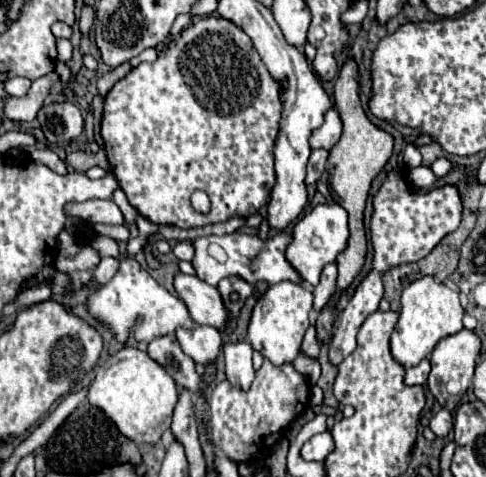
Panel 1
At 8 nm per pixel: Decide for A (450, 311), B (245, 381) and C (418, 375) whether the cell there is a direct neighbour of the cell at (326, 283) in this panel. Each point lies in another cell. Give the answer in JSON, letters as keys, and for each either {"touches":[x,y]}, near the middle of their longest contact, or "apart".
{"A":"apart","B":"apart","C":"apart"}

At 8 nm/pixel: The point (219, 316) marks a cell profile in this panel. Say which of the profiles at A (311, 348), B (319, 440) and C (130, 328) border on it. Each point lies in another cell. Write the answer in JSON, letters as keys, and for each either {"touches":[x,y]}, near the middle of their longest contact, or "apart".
{"A":"apart","B":"apart","C":{"touches":[186,307]}}

